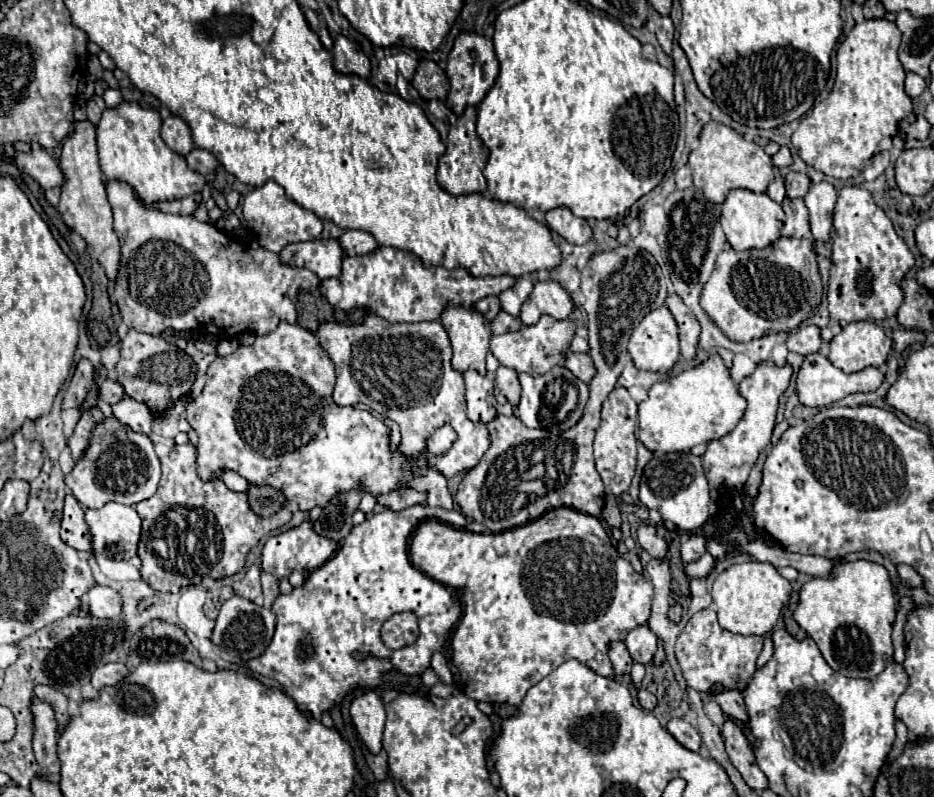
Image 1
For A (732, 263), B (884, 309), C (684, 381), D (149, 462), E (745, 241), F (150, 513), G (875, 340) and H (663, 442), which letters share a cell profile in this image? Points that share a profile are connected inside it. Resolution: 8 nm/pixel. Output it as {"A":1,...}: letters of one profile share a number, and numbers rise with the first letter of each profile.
{"A":1,"B":2,"C":3,"D":4,"E":5,"F":6,"G":7,"H":3}

